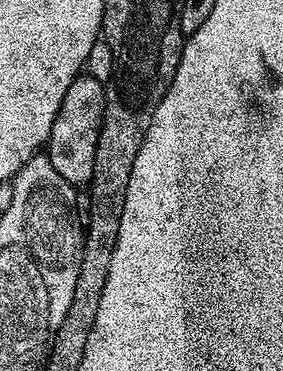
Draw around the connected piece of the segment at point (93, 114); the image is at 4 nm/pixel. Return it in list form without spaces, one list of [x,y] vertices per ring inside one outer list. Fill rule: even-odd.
[[[87,73],[78,75],[75,81],[71,81],[71,89],[67,89],[67,97],[63,97],[63,105],[59,105],[55,125],[51,125],[47,144],[51,165],[55,165],[55,170],[59,177],[63,177],[63,181],[78,189],[88,185],[95,173],[95,147],[99,145],[106,90],[106,84],[95,77]]]

